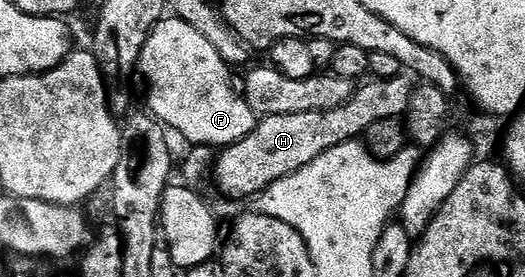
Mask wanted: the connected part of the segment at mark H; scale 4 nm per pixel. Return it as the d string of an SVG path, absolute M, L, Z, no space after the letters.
M404 74L389 80L372 78L361 83L353 91L352 97L334 110L263 117L246 138L225 147L219 153L221 156L215 157L214 176L216 172L216 184L221 194L232 200L259 197L271 184L278 182L278 178L286 178L302 170L302 166L310 166L310 162L326 154L326 150L363 137L374 122L400 120L412 101L414 84L411 82Z

